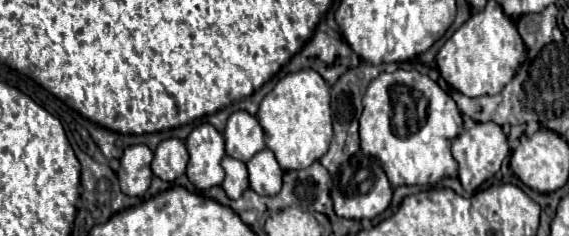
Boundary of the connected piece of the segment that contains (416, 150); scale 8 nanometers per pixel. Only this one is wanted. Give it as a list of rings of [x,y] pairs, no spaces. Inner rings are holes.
[[[397,69],[393,73],[381,73],[377,79],[373,79],[363,95],[363,113],[361,113],[361,119],[359,119],[359,135],[361,135],[361,149],[365,155],[369,157],[375,157],[381,167],[385,169],[387,177],[389,177],[389,183],[393,187],[399,187],[399,185],[431,185],[443,177],[457,177],[457,161],[451,153],[451,141],[461,133],[463,129],[463,119],[461,119],[461,113],[457,109],[457,103],[435,83],[431,81],[427,75],[419,73],[419,71],[405,71],[405,69]],[[397,83],[397,85],[407,85],[409,89],[417,89],[425,95],[425,99],[429,99],[429,105],[427,105],[427,115],[415,115],[415,129],[405,135],[405,137],[397,137],[397,133],[393,131],[391,127],[391,99],[389,99],[389,87]]]

